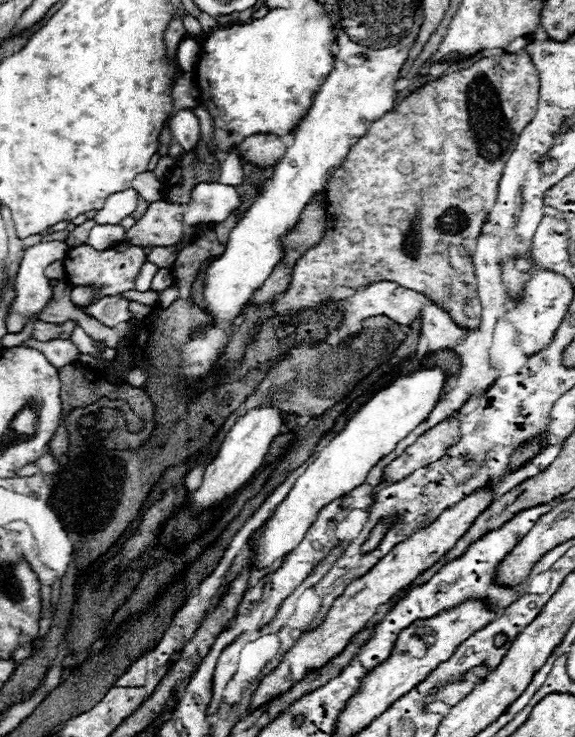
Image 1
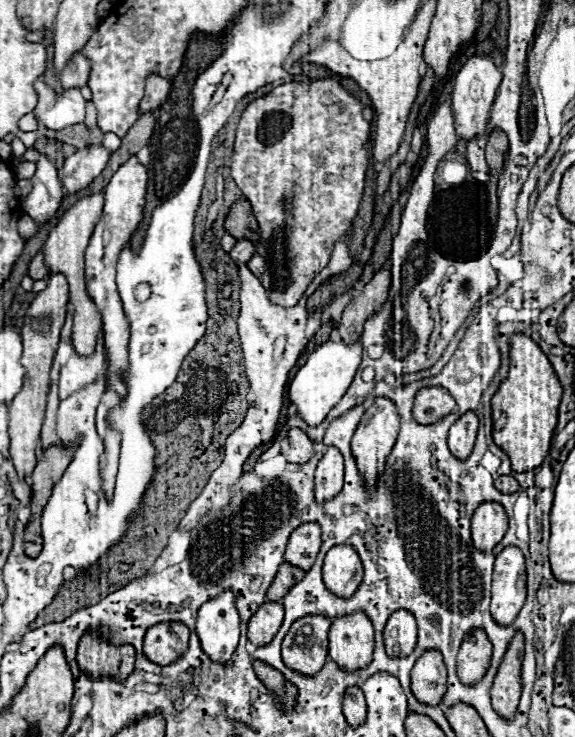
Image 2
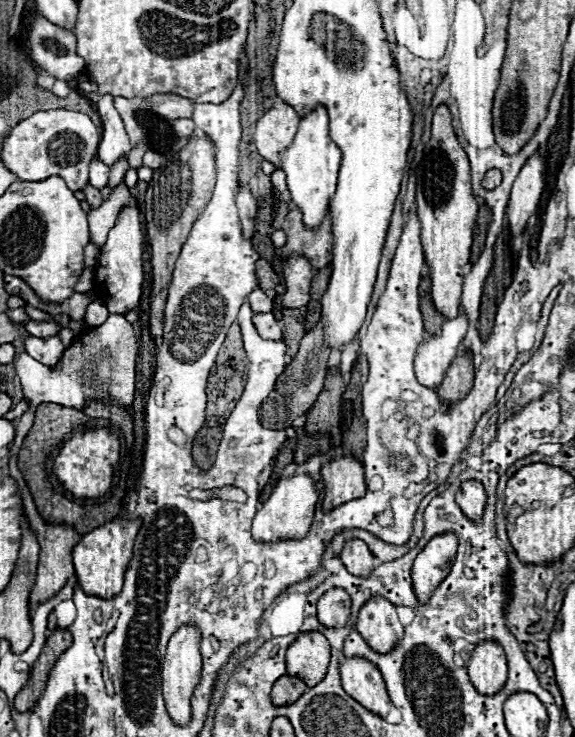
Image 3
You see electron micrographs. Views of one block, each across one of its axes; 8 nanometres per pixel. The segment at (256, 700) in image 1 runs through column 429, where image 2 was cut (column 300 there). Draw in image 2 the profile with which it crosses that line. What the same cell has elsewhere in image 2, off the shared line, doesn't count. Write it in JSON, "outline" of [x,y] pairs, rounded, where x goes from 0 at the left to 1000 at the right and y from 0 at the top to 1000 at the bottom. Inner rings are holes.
{"outline":[[[525,711],[508,722],[497,741],[497,763],[518,768],[525,773],[539,773],[550,752],[557,746],[557,714],[553,711]]]}

